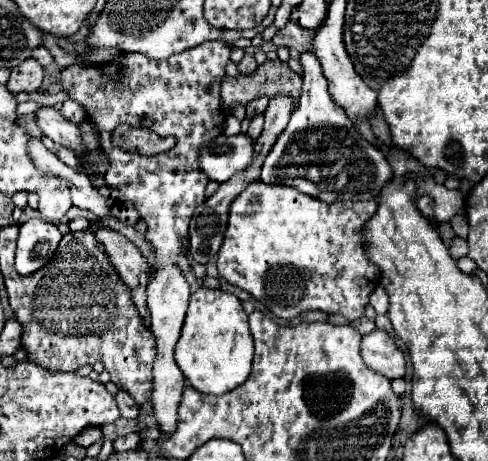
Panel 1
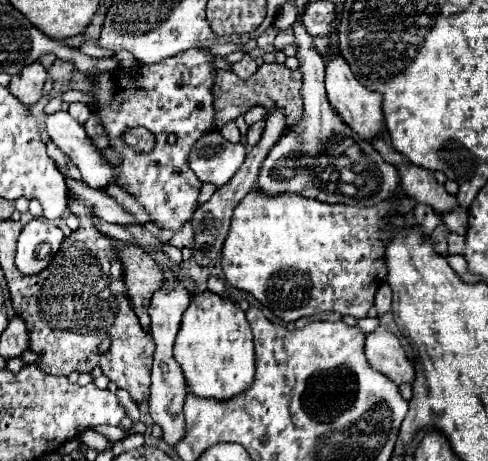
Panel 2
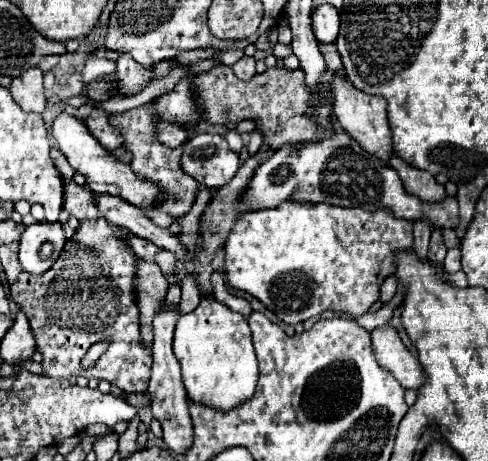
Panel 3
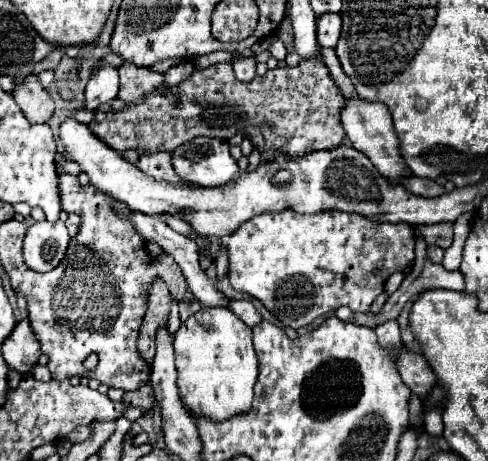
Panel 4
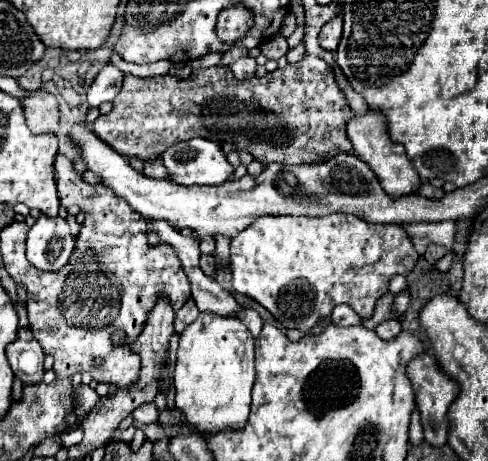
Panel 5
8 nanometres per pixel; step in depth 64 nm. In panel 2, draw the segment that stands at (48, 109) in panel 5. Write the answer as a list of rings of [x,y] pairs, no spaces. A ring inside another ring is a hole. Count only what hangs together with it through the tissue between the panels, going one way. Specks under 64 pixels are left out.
[[[34,62],[24,66],[22,72],[10,80],[8,90],[18,100],[22,100],[22,104],[34,104],[42,96],[44,82],[46,82],[46,70],[40,62]]]

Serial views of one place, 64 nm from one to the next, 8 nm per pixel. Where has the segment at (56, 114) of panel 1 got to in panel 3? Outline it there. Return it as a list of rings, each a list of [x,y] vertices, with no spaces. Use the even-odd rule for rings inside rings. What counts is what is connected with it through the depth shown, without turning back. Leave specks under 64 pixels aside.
[[[62,112],[60,118],[56,118],[52,122],[50,130],[52,130],[56,146],[64,152],[70,166],[86,178],[88,190],[120,196],[120,198],[128,200],[130,204],[144,206],[144,208],[150,208],[160,198],[160,188],[156,188],[154,184],[148,184],[148,180],[140,180],[138,176],[132,176],[132,170],[128,168],[128,164],[122,164],[106,148],[100,148],[100,144],[96,144],[96,140],[92,138],[92,134],[88,132],[88,128],[82,120],[76,120],[74,116]]]

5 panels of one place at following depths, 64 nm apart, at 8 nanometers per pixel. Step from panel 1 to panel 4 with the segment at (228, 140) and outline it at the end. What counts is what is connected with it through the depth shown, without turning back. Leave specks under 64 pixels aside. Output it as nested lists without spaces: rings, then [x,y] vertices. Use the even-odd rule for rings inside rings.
[[[198,136],[190,142],[184,142],[180,148],[176,148],[172,152],[172,164],[174,164],[176,172],[180,174],[180,178],[184,178],[186,182],[190,182],[194,186],[212,186],[212,188],[224,186],[238,174],[238,164],[228,150],[228,142],[220,140],[220,138]]]

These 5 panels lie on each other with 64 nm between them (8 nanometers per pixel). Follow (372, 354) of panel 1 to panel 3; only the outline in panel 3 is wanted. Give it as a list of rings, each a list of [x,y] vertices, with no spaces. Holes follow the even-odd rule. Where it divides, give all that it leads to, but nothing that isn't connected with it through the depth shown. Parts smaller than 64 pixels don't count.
[[[386,324],[372,332],[372,352],[376,354],[378,366],[390,372],[404,388],[416,390],[424,382],[418,358],[408,352],[392,326]]]

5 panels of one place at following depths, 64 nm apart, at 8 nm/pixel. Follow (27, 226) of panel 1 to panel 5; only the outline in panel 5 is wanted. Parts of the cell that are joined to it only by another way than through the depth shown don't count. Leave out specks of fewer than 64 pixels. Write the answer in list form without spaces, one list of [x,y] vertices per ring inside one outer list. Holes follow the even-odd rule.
[[[40,216],[36,224],[28,230],[26,238],[26,258],[38,270],[58,270],[62,268],[74,248],[74,238],[64,218]]]

